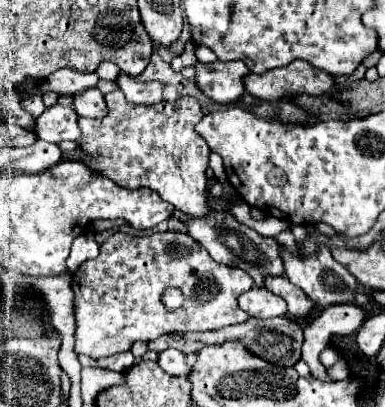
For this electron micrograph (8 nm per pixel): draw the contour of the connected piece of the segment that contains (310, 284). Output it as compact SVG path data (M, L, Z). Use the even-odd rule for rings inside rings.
M320 248L320 252L316 256L294 256L290 252L282 252L282 260L284 260L284 268L286 268L286 276L292 284L296 284L298 288L302 288L306 292L306 296L320 304L320 306L332 306L332 304L354 304L354 294L358 292L358 280L342 266L338 264L330 250Z

